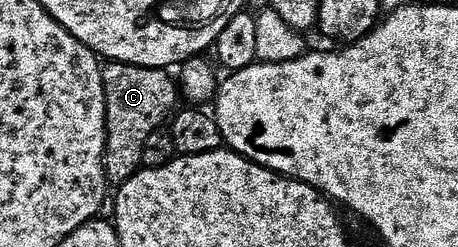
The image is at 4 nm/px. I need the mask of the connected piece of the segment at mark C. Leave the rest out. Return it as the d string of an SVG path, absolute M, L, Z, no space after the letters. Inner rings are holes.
M117 61L103 66L102 109L112 115L112 157L120 157L120 145L131 145L128 137L132 137L136 129L143 129L147 135L151 134L155 125L169 116L170 110L177 104L178 89L173 78L171 81L168 75L163 69L123 65Z

